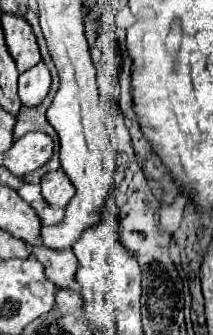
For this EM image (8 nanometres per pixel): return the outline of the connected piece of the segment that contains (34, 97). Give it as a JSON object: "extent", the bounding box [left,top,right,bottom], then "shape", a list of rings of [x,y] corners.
{"extent":[19,61,51,107],"shape":[[[39,61],[39,65],[27,69],[25,73],[21,73],[19,77],[19,97],[23,105],[35,107],[43,101],[43,97],[47,95],[51,85],[51,75],[49,69],[43,61]]]}

